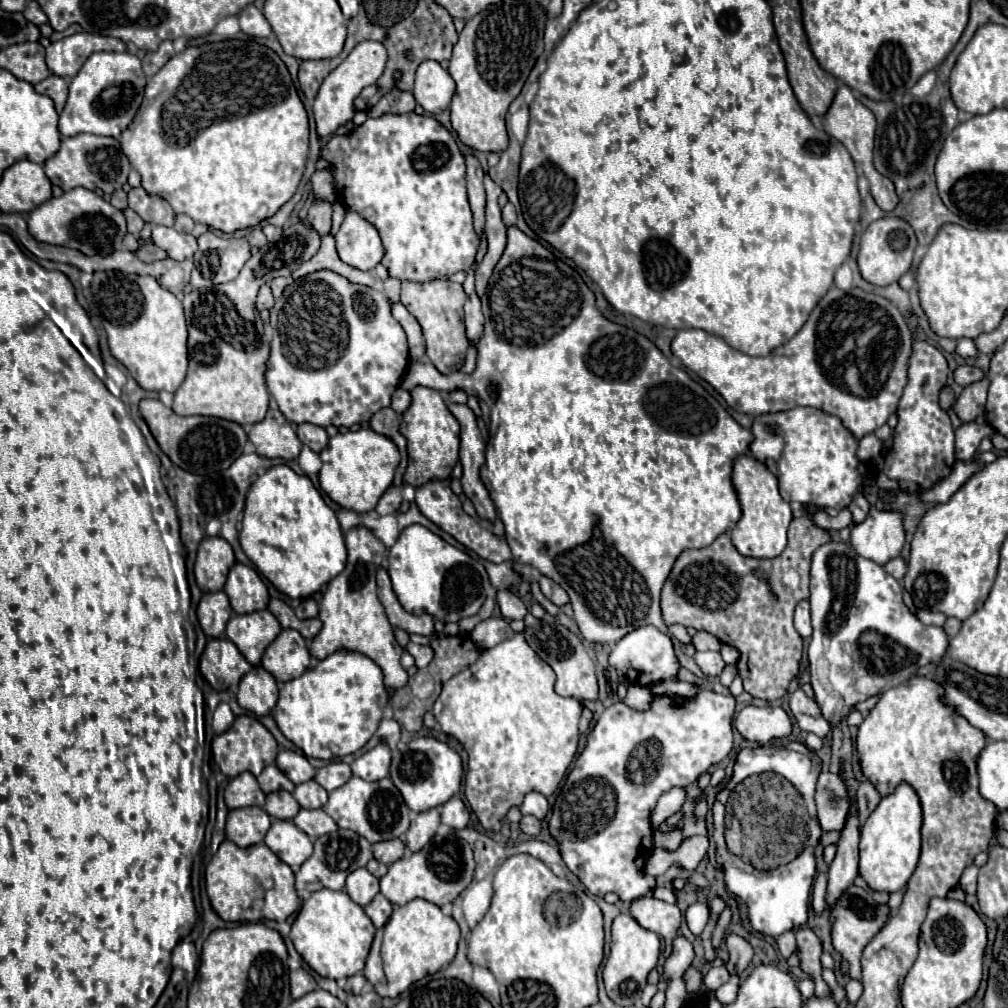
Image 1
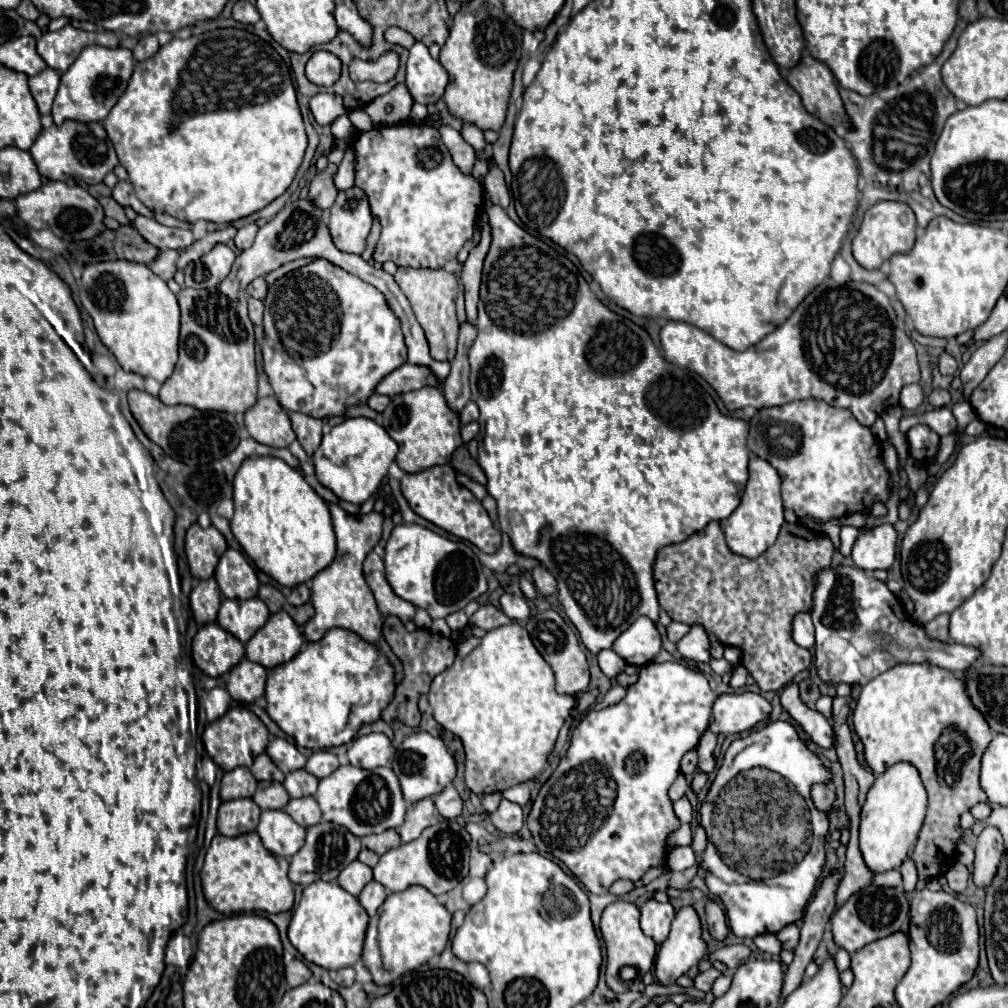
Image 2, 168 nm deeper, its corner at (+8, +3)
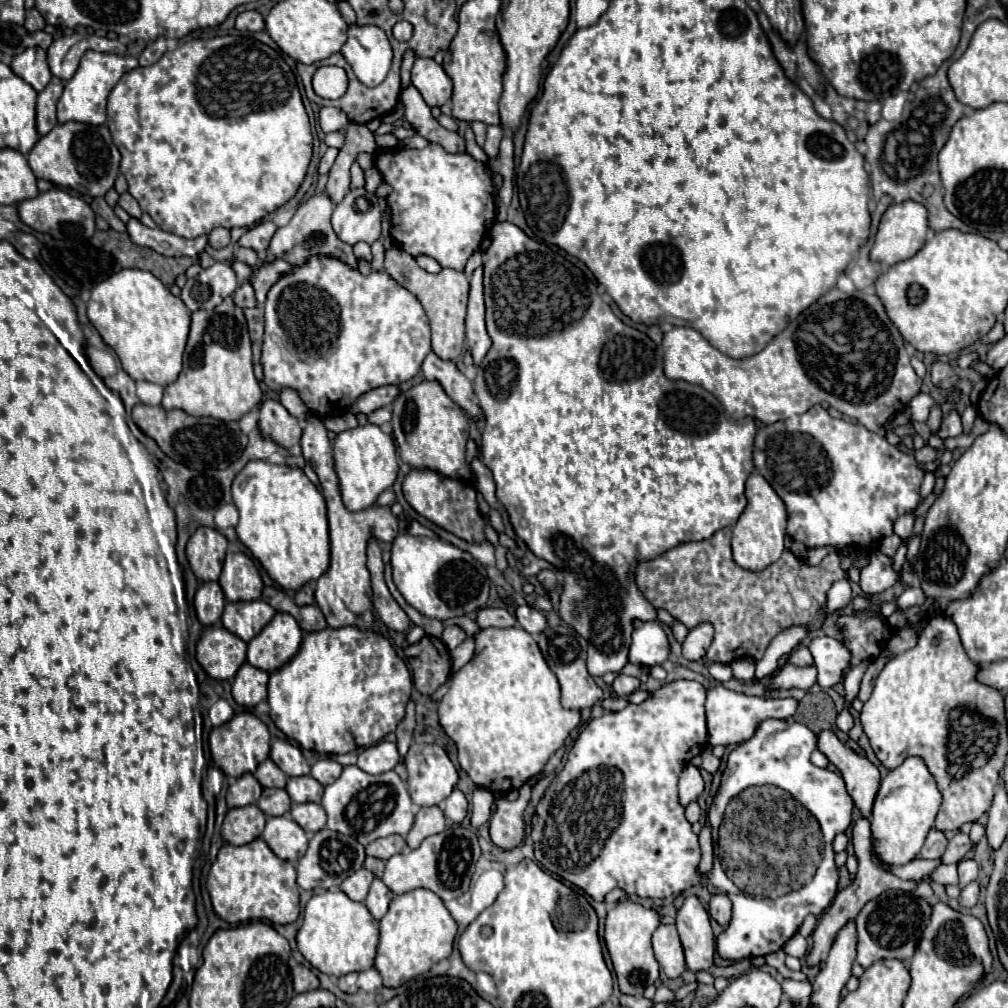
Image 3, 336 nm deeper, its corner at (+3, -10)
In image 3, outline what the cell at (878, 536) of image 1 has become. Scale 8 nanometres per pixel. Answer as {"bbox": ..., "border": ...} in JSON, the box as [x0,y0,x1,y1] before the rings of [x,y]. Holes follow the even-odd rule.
{"bbox":[861,551,897,597],"border":[[[881,551],[871,555],[869,565],[861,571],[861,589],[865,595],[873,597],[897,583],[897,573],[891,569],[891,559]]]}

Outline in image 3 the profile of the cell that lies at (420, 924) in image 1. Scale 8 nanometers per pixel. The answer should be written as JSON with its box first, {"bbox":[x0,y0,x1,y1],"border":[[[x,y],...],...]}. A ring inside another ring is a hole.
{"bbox":[381,889,457,981],"border":[[[413,889],[393,897],[387,915],[381,919],[381,937],[395,937],[397,973],[401,981],[409,981],[431,969],[435,961],[447,959],[457,935],[457,923],[443,905],[443,901],[429,889]]]}

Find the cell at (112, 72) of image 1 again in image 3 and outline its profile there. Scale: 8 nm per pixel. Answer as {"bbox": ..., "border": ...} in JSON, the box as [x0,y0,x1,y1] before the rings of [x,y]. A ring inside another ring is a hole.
{"bbox":[57,51,139,125],"border":[[[87,51],[81,57],[81,63],[75,71],[75,75],[65,83],[63,95],[57,103],[57,119],[59,123],[67,121],[81,121],[81,123],[91,123],[91,125],[103,125],[107,119],[107,95],[115,87],[115,83],[121,79],[123,73],[135,69],[139,63],[135,57],[121,57],[115,53],[97,53],[97,51]]]}

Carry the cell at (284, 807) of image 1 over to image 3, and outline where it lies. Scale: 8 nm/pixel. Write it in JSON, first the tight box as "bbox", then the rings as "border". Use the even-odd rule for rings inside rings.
{"bbox":[257,789,291,817],"border":[[[263,789],[263,795],[261,799],[257,801],[259,809],[269,815],[269,817],[275,817],[275,815],[285,815],[289,813],[291,809],[291,799],[287,795],[285,789]]]}

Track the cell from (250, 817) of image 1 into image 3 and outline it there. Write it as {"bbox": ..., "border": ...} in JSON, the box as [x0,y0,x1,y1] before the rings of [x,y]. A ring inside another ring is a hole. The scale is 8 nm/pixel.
{"bbox":[221,805,267,845],"border":[[[257,805],[229,809],[221,827],[221,835],[231,845],[245,845],[257,839],[267,823],[267,815]]]}

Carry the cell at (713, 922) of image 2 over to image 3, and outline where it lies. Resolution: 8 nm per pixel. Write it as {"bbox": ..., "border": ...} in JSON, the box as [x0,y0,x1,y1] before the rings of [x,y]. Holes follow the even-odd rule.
{"bbox":[709,893,731,925],"border":[[[717,893],[711,897],[709,901],[709,915],[719,923],[719,925],[727,925],[731,919],[731,901],[725,893]]]}

